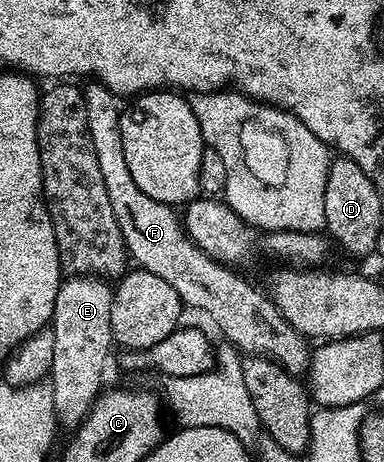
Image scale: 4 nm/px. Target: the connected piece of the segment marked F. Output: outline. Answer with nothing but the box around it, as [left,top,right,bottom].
[84,80,311,375]

